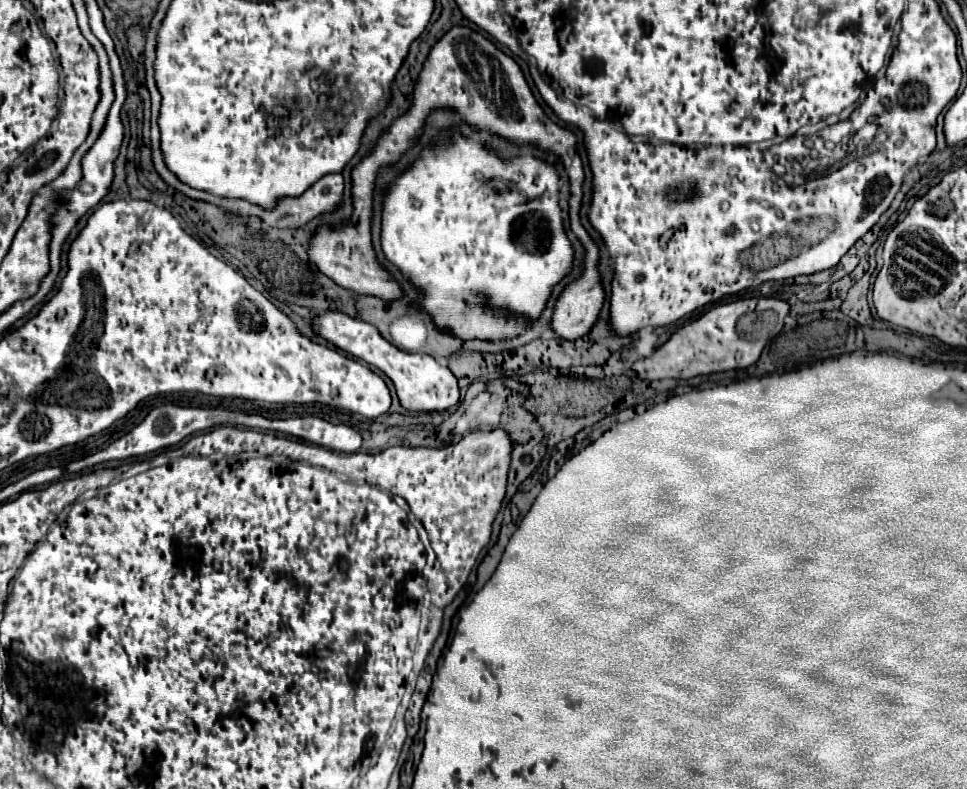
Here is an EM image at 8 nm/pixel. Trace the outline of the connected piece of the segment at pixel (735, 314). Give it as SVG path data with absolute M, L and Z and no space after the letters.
M742 297L730 303L720 303L702 317L676 329L676 333L662 347L658 347L652 357L636 361L632 369L638 373L638 377L650 381L690 379L716 371L746 369L760 359L766 343L782 331L784 317L788 313L790 305L772 297Z

